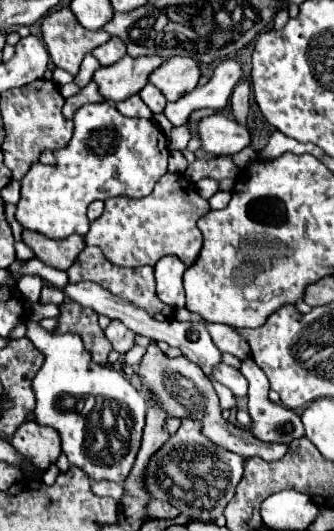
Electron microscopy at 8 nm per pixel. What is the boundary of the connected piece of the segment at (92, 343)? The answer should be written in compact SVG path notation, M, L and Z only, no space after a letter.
M73 302L61 304L59 310L61 310L61 314L57 316L57 328L53 332L55 334L59 334L59 332L61 334L63 332L79 334L85 344L85 350L91 354L93 362L107 364L111 344L97 324L97 314L91 308L81 308L79 304L73 304Z

